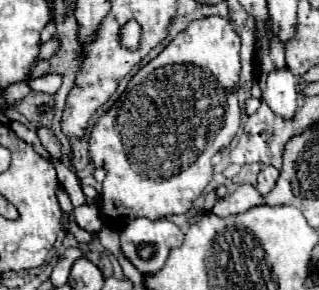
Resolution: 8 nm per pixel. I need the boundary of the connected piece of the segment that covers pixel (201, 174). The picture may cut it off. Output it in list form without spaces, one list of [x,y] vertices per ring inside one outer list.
[[[221,16],[193,20],[187,30],[177,34],[157,58],[131,78],[125,94],[119,96],[119,104],[115,102],[115,106],[95,122],[89,136],[89,156],[95,166],[107,170],[99,194],[99,210],[105,218],[103,222],[111,230],[121,232],[131,218],[139,216],[161,220],[191,210],[197,194],[201,196],[211,182],[213,154],[225,148],[239,128],[241,110],[235,92],[239,70],[239,34],[235,32],[233,22]]]

